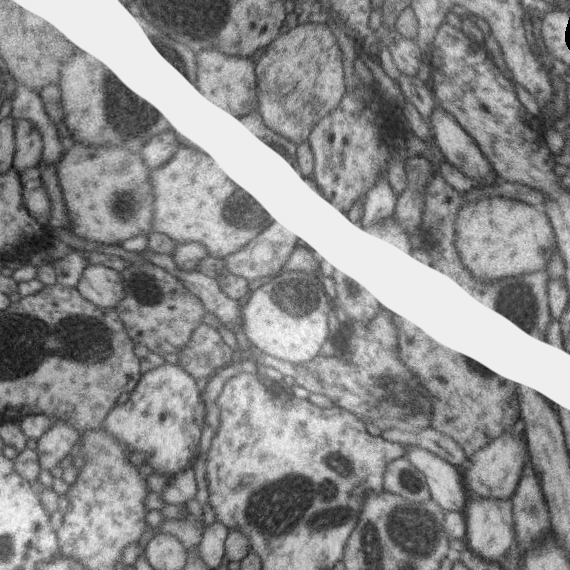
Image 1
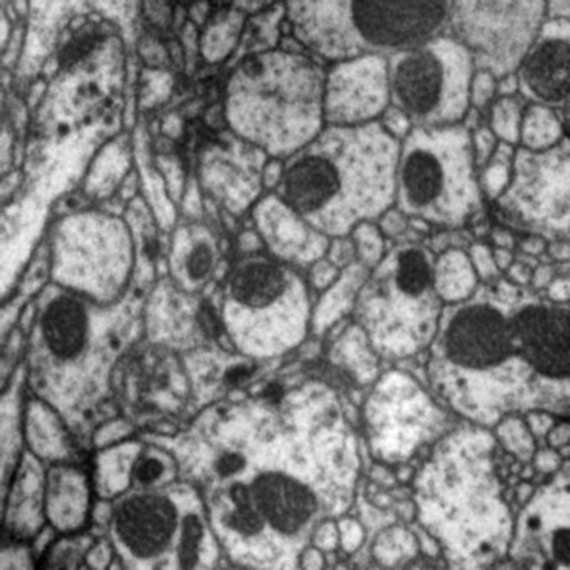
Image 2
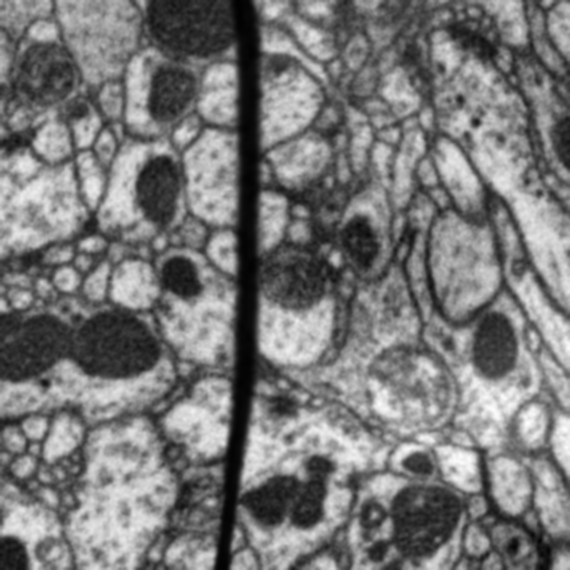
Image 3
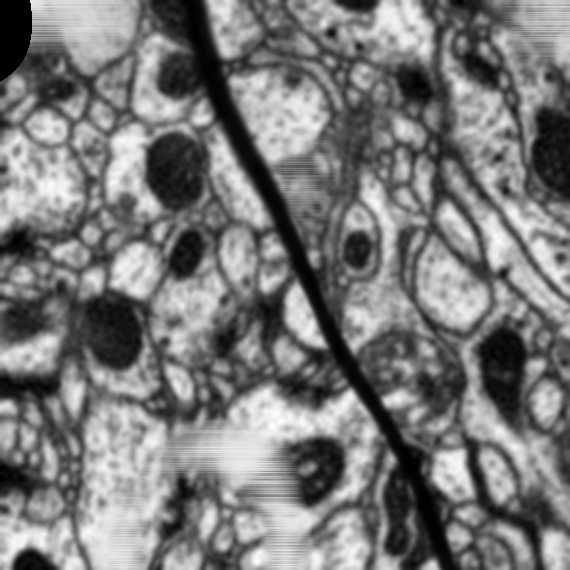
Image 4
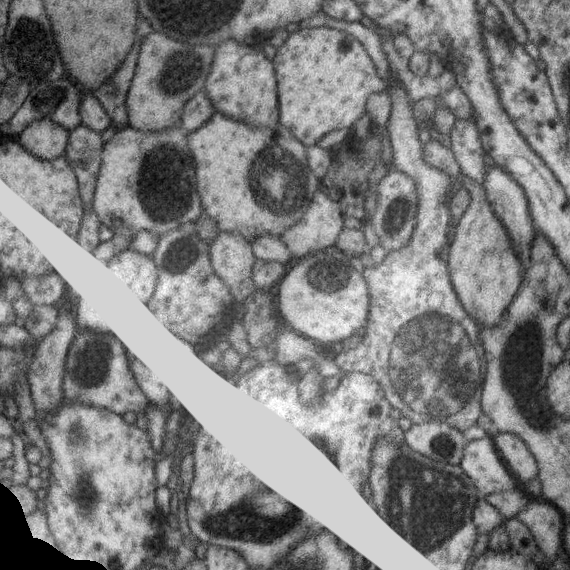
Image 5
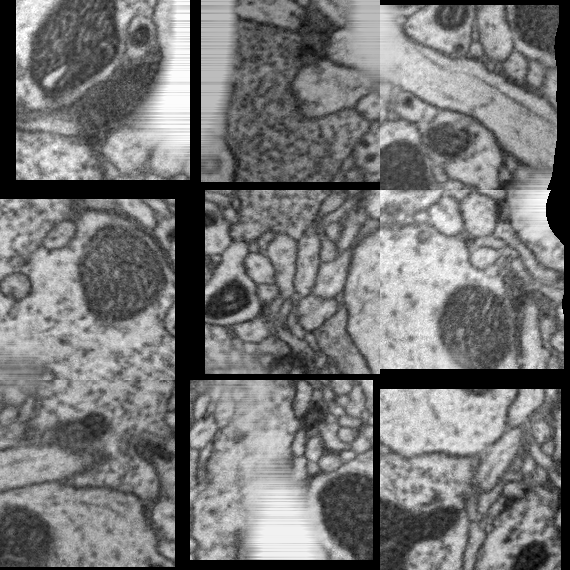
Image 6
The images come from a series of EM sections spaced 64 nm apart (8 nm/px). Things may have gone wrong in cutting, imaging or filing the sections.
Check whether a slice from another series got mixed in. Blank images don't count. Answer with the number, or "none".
6

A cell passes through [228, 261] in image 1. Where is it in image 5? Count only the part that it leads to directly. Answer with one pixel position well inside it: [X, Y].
[323, 221]

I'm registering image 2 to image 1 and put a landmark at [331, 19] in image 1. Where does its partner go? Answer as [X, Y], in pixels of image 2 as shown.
[241, 52]

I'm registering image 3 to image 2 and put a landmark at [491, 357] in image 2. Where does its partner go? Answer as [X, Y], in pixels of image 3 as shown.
[93, 363]

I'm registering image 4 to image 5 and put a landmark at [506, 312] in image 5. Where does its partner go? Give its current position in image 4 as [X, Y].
[482, 330]

